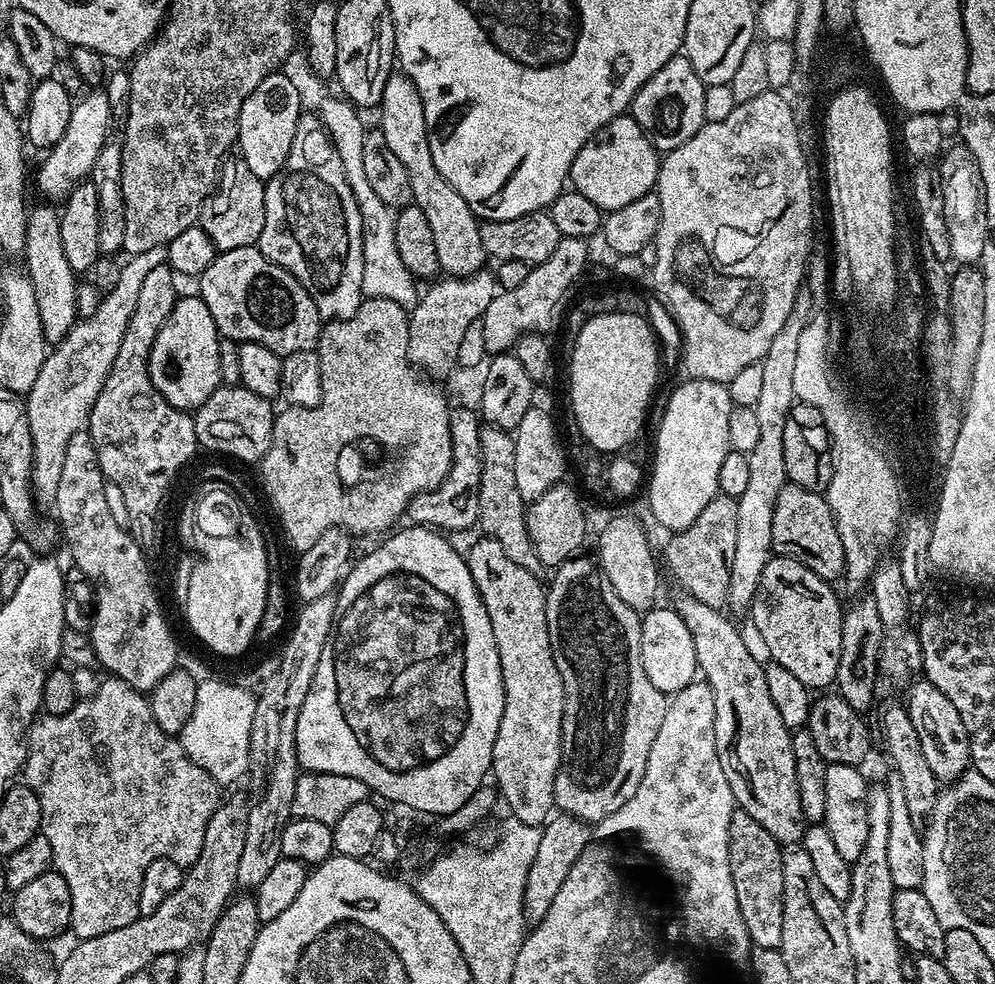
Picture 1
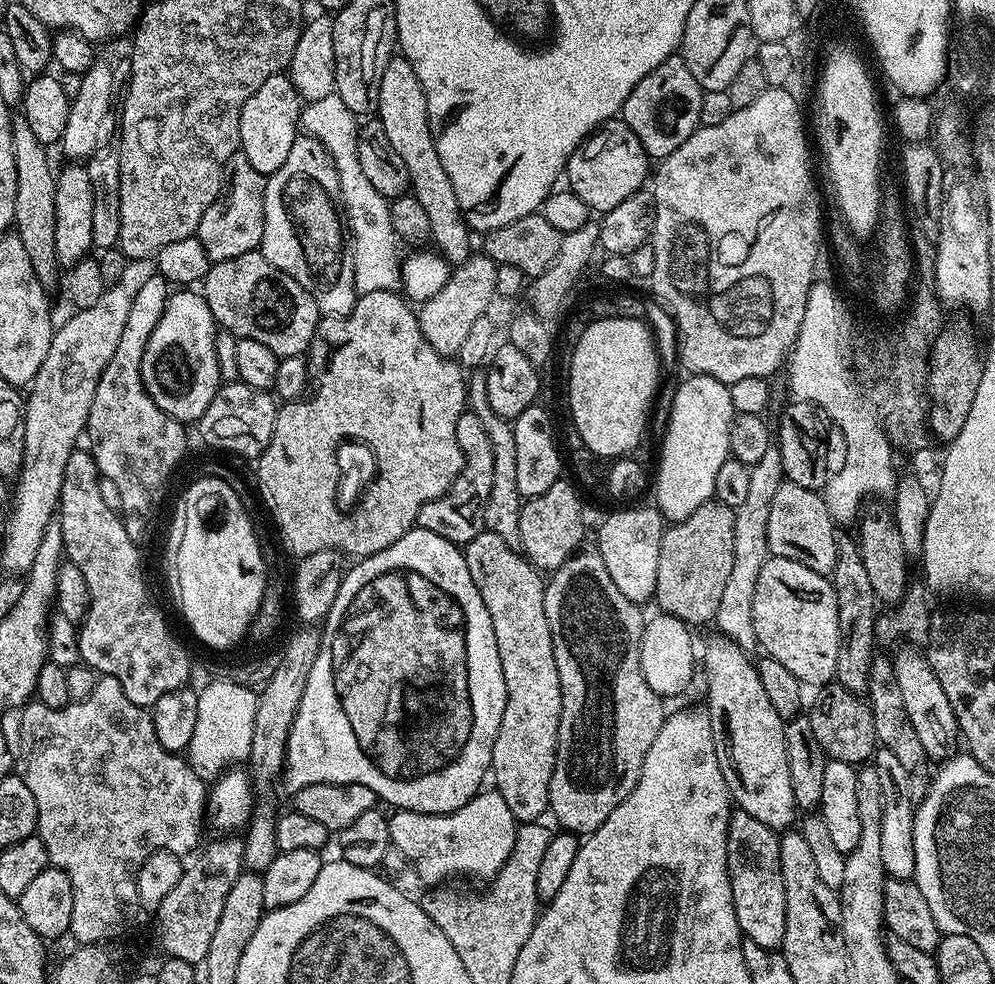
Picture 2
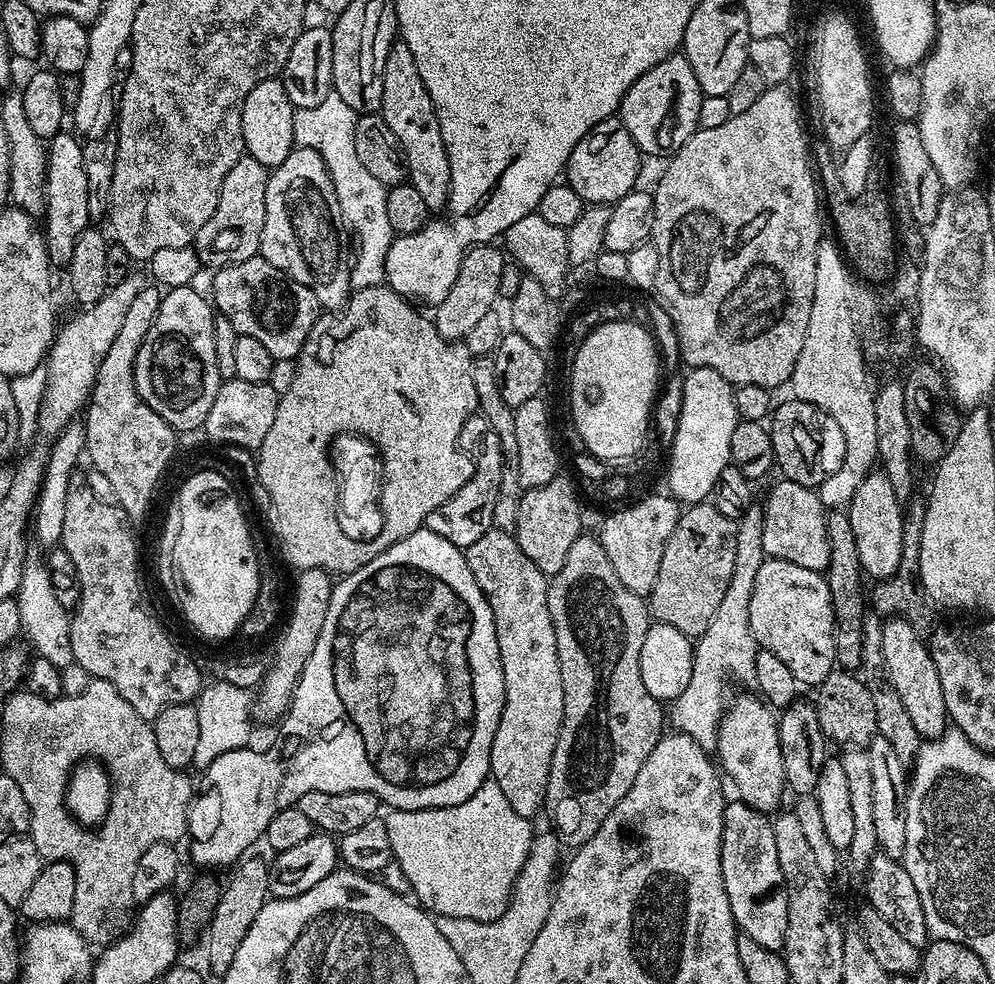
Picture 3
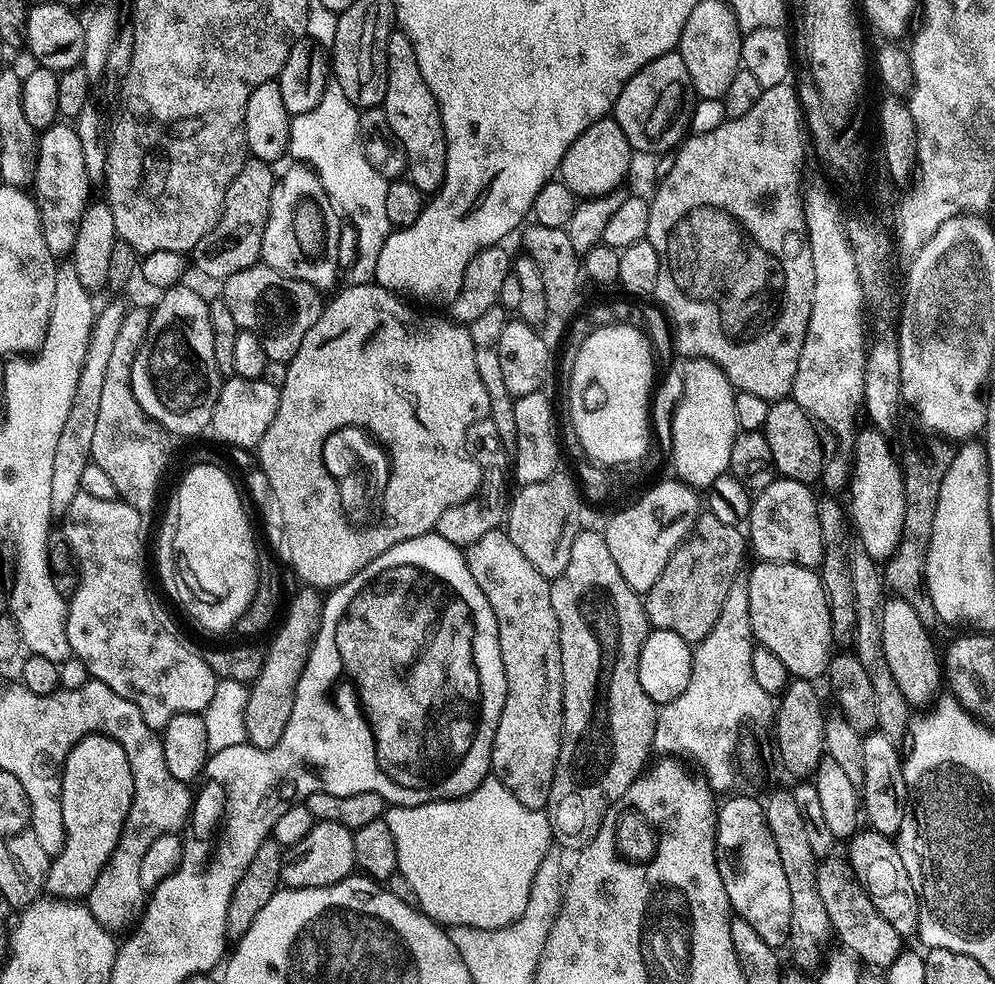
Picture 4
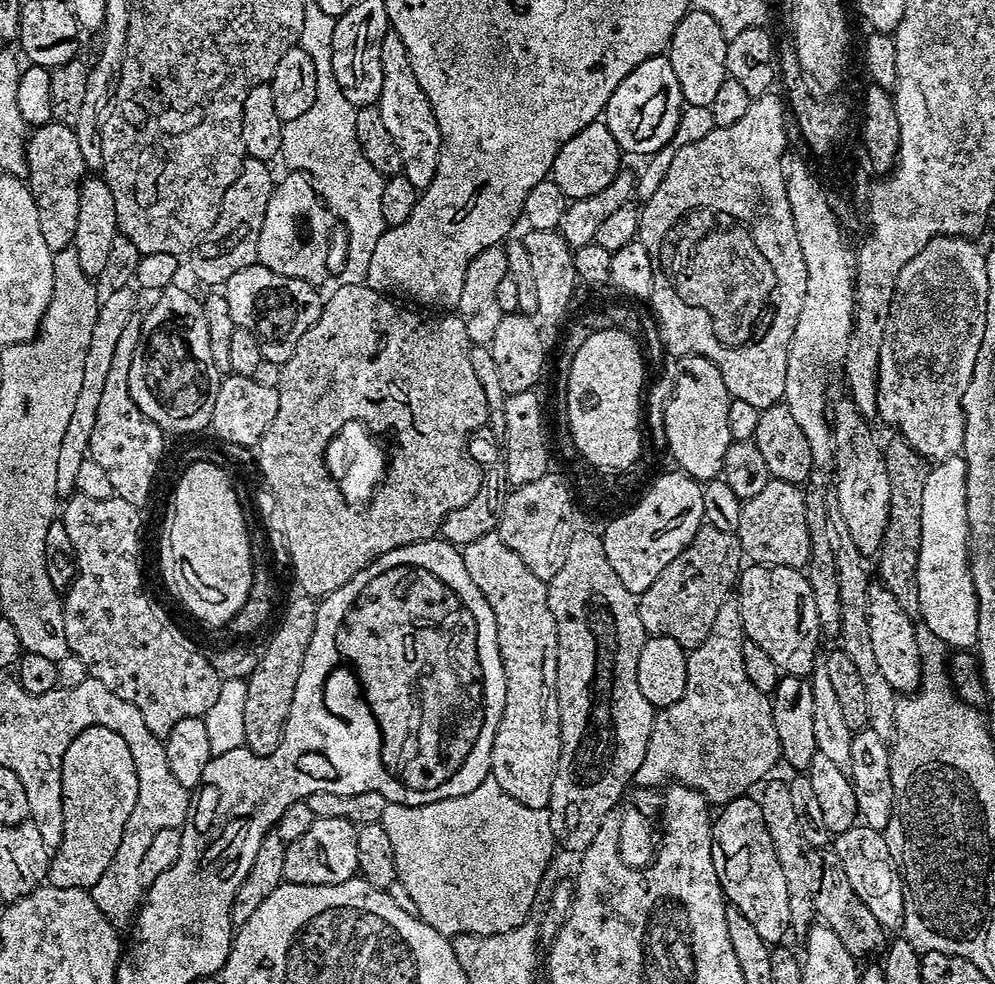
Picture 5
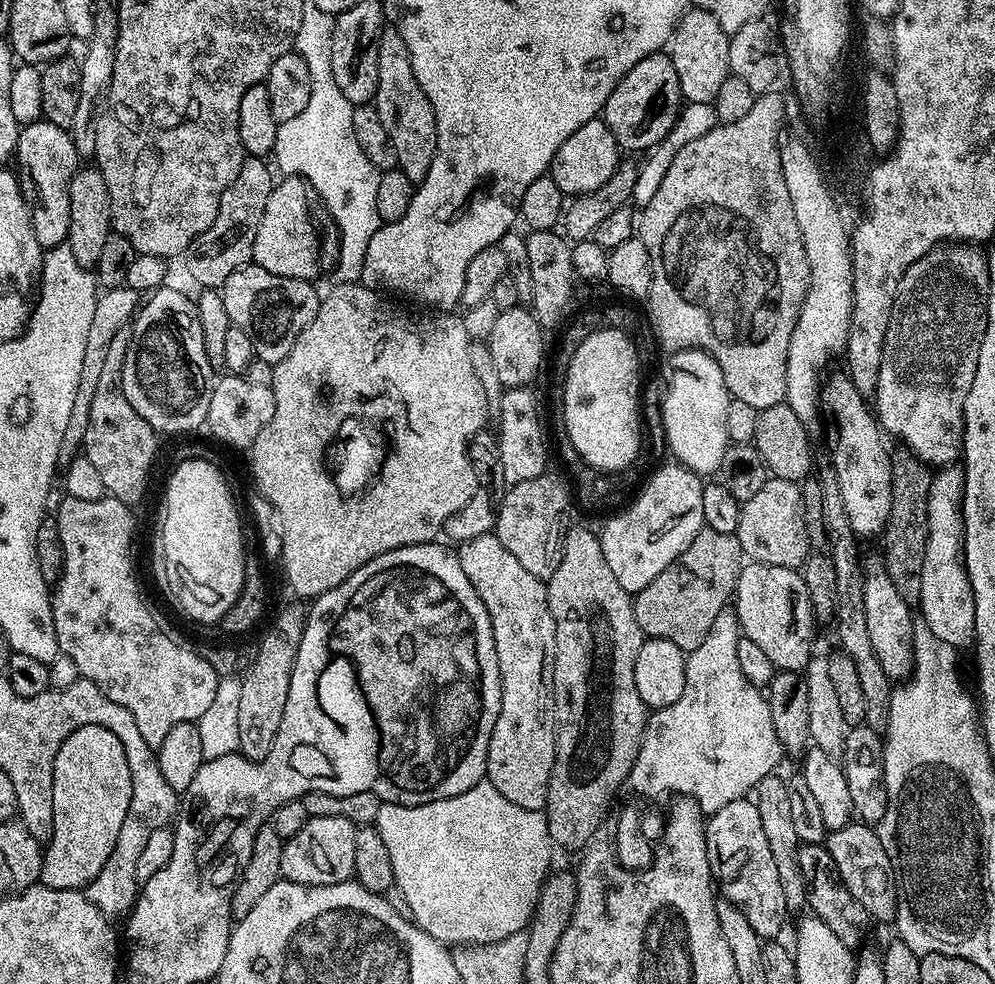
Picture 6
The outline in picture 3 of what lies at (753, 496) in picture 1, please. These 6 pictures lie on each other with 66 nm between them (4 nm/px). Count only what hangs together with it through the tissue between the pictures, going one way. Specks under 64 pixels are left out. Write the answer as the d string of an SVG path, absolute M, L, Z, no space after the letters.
M763 507L748 508L740 517L736 525L734 574L730 574L730 586L726 586L726 594L722 597L722 603L719 604L714 618L710 618L710 626L706 626L704 633L695 641L690 683L670 704L671 727L694 738L694 742L698 742L698 746L705 750L715 749L716 746L720 718L726 707L724 687L727 686L728 680L741 680L742 683L751 685L756 679L754 658L758 645L750 630L750 598L754 595L754 578L758 578L758 569L766 559L762 546L763 525Z

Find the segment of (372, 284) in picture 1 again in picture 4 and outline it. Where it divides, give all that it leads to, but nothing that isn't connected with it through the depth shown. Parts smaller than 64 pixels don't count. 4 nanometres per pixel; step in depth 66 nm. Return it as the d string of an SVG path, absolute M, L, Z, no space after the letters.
M336 94L325 95L320 107L310 110L305 116L291 117L292 129L290 139L288 139L287 155L293 156L293 161L307 162L319 176L326 194L332 199L332 205L345 221L352 223L352 228L356 231L356 261L352 264L352 269L346 278L348 284L371 284L373 283L376 267L378 266L378 254L382 254L382 246L386 242L389 232L393 231L390 218L386 218L386 190L389 181L385 180L378 170L366 162L364 151L360 145L360 121L339 120L341 97Z

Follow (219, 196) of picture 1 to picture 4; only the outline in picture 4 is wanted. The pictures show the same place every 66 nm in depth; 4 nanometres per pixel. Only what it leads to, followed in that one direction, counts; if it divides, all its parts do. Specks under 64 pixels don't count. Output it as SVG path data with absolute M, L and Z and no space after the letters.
M245 160L234 182L230 182L230 190L226 190L226 202L222 206L218 226L214 226L214 230L210 230L210 234L206 234L190 253L193 265L211 277L225 281L230 274L238 274L238 270L246 270L260 260L270 198L278 179L277 173L272 173L272 168L273 165L266 160Z

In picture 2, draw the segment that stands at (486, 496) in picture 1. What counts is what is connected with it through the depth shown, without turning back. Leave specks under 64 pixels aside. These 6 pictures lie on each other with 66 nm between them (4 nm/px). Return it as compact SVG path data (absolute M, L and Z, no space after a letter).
M473 371L466 380L468 386L467 411L478 414L482 418L482 427L486 430L486 438L490 438L490 446L494 450L494 482L490 485L490 496L486 498L484 507L484 527L489 532L498 534L507 544L519 545L518 518L522 497L518 490L518 457L514 446L514 430L509 421L504 420L490 406L490 398L486 398L486 378L484 372Z

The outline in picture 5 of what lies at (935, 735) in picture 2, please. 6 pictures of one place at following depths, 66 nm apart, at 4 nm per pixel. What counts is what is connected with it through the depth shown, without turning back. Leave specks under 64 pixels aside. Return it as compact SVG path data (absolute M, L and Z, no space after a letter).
M872 586L868 590L868 629L871 632L871 642L874 654L878 657L878 666L882 674L890 682L890 686L898 694L911 694L920 687L925 665L920 665L922 650L918 646L918 629L912 621L907 607L889 588Z

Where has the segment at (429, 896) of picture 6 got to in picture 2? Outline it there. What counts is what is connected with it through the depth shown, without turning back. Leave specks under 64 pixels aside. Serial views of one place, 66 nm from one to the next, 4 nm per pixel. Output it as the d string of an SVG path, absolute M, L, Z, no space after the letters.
M481 790L467 800L458 810L446 814L426 814L425 812L406 812L396 810L388 816L392 846L405 855L407 863L420 875L424 886L440 886L447 876L485 876L491 878L502 870L502 866L510 858L516 841L518 821L510 814L510 806L502 802L499 792Z

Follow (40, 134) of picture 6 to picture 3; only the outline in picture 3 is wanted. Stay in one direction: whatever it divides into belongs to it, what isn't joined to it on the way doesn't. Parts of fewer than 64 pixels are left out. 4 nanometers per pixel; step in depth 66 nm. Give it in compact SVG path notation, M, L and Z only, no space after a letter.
M61 130L46 144L48 165L46 166L42 231L44 233L44 245L48 251L48 263L53 269L60 268L60 270L67 269L79 236L90 226L84 144L81 141L76 141L75 138L77 139L77 137L71 131L69 132L68 130Z

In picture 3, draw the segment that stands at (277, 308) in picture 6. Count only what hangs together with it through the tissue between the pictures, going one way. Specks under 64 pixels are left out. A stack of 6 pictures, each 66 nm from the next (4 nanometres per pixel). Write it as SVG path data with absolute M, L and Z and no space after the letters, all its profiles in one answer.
M263 258L238 262L216 272L210 297L215 311L234 326L237 336L258 338L277 360L295 360L299 356L316 317L322 309L314 290L282 274Z

